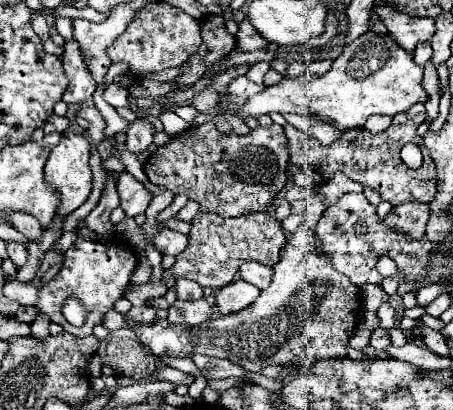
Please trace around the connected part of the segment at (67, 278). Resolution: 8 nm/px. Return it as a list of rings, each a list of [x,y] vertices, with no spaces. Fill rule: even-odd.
[[[76,238],[76,242],[66,250],[64,256],[64,268],[60,270],[60,274],[48,284],[44,286],[44,290],[38,290],[38,310],[48,314],[52,322],[64,326],[66,332],[74,334],[74,336],[90,336],[92,328],[96,324],[102,324],[104,314],[114,306],[116,300],[120,300],[128,288],[130,288],[130,276],[138,264],[136,254],[130,250],[130,246],[126,244],[114,244],[114,246],[106,246],[102,242],[92,242],[86,238]],[[76,296],[82,300],[82,304],[88,308],[88,320],[82,328],[76,328],[72,324],[66,322],[66,318],[62,316],[60,308],[66,302],[66,298]]]

